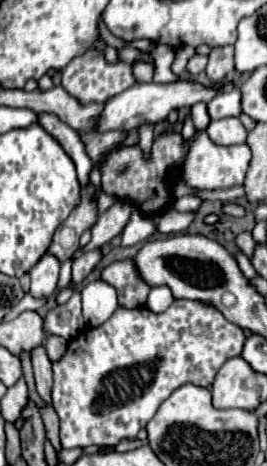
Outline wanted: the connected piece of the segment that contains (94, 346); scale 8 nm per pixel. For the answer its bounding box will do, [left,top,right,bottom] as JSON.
[53,301,245,449]

